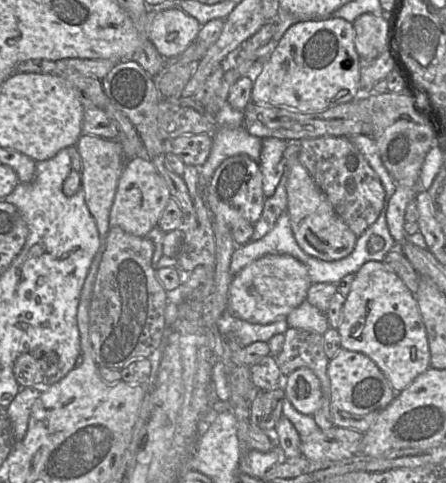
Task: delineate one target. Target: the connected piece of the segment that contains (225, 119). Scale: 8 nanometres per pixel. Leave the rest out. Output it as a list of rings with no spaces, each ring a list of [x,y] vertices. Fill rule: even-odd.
[[[226,102],[215,115],[218,124],[213,133],[213,144],[206,162],[199,168],[198,187],[204,199],[204,187],[208,186],[215,170],[226,158],[246,154],[258,162],[262,139],[251,135],[243,127],[244,113]]]

